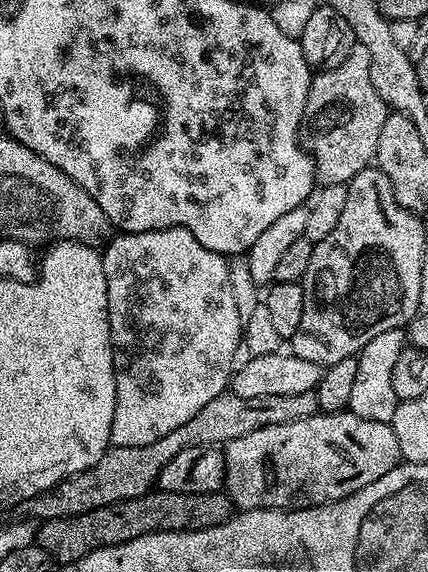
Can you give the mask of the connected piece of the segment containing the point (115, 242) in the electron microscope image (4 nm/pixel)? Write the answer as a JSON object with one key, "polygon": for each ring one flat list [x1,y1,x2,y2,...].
{"polygon":[[185,228,116,234,107,241,102,255,116,375,112,444,118,448,150,446,150,442,166,438,170,430,186,426,206,402,214,402,229,387,237,363,236,351,242,348,242,325,231,289,230,264,220,253,206,250]]}

